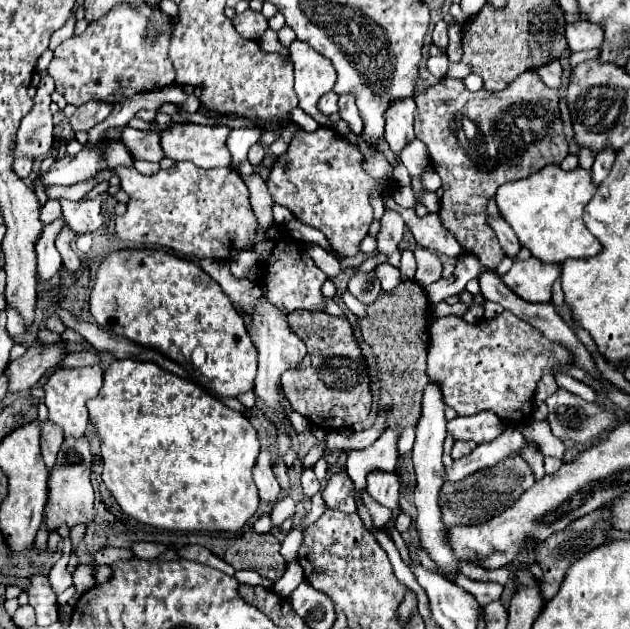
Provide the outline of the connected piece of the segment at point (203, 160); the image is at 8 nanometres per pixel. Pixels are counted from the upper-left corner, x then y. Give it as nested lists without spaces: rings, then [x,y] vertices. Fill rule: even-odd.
[[[173,123],[173,129],[161,133],[161,147],[165,157],[173,161],[191,161],[197,167],[229,167],[231,155],[225,139],[227,127],[209,127],[195,123]]]

